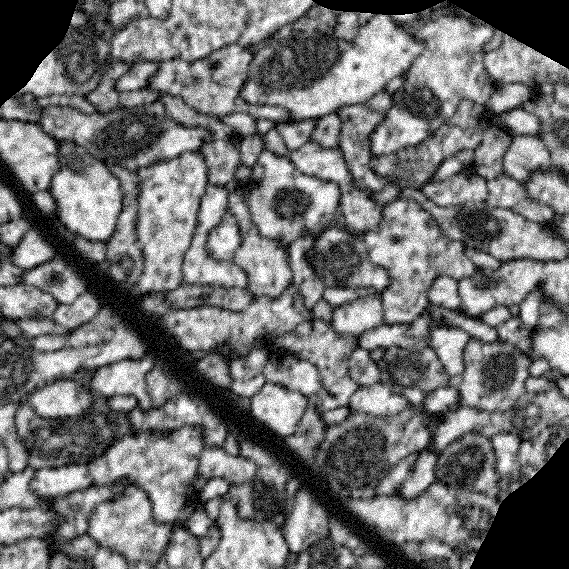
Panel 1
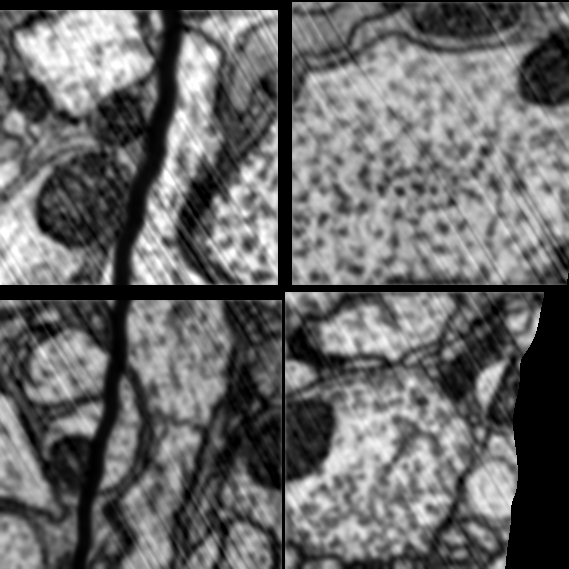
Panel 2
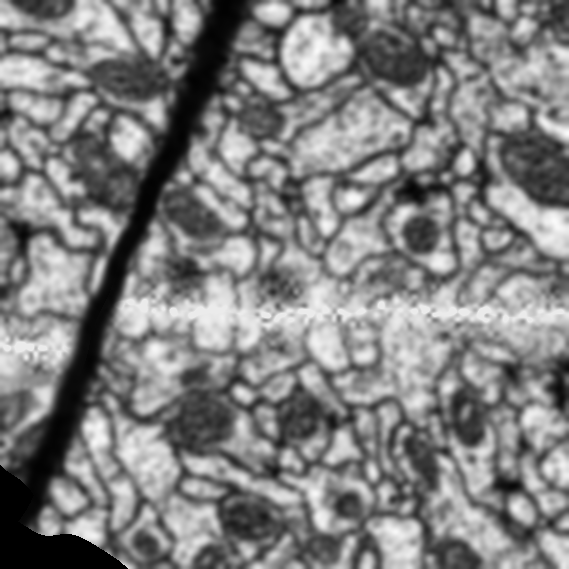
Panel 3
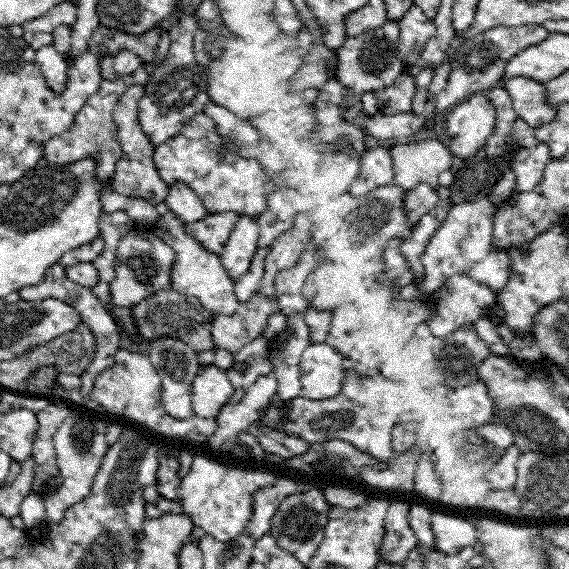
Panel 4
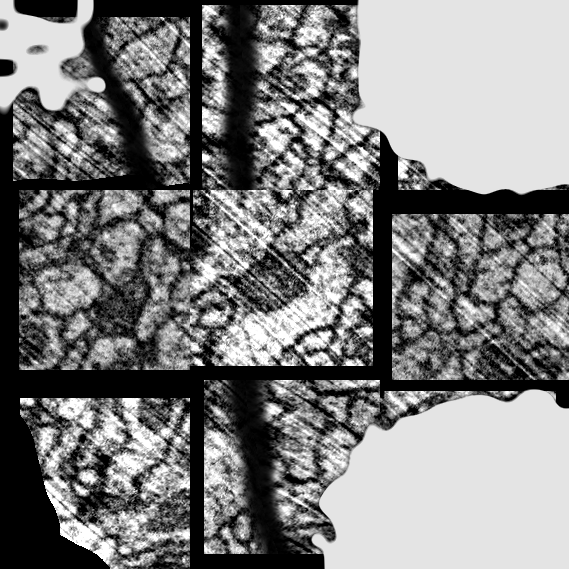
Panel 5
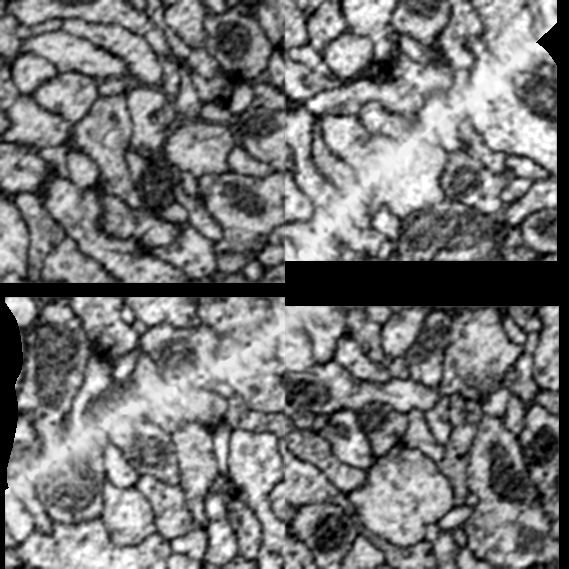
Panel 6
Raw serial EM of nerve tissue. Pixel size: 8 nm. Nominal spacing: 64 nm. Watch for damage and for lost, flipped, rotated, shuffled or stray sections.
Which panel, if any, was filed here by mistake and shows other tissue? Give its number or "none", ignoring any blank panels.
2

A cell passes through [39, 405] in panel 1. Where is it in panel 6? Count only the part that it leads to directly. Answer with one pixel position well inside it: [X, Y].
[151, 114]

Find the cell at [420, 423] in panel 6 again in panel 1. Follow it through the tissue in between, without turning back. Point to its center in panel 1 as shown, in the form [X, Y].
[450, 344]

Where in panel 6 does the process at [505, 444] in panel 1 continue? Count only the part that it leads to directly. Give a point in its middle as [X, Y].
[359, 564]

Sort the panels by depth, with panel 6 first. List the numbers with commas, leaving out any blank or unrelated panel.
6, 5, 4, 3, 1

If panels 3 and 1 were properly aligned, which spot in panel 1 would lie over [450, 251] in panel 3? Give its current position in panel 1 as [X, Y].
[319, 179]

